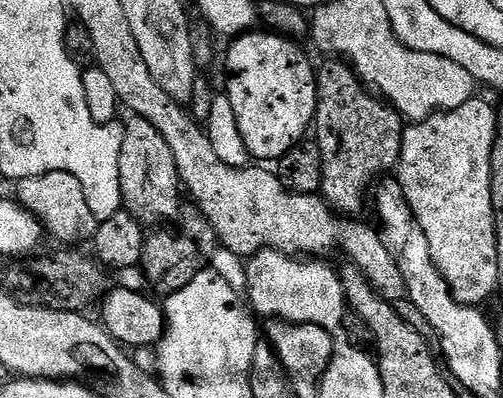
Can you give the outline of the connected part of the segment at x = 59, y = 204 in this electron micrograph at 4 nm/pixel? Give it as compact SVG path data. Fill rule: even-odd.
M39 172L31 178L23 178L17 181L16 201L21 207L28 210L36 220L41 221L44 231L49 232L57 240L62 240L62 245L77 246L80 240L92 241L97 233L98 220L95 214L91 214L91 206L87 206L87 194L83 194L83 186L79 186L79 178L75 178L72 172Z

